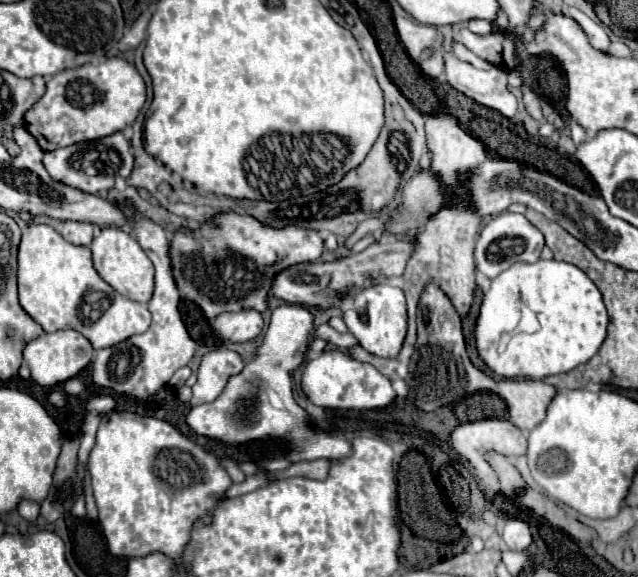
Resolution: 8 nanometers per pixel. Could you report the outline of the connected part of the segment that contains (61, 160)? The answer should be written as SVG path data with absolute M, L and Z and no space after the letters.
M116 132L100 140L80 142L80 144L46 152L42 164L56 182L78 188L86 194L98 194L98 192L108 192L110 188L114 188L116 176L128 178L134 166L134 158L130 154L130 142L120 132Z

